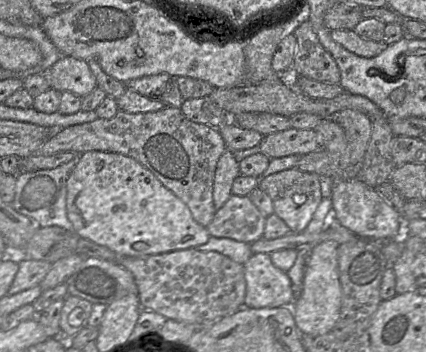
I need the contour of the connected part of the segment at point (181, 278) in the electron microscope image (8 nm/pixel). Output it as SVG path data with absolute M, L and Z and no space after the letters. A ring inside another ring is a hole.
M80 238L76 245L75 254L109 260L122 266L134 277L138 287L141 309L155 311L176 321L216 321L244 307L246 281L243 264L239 264L215 251L203 252L195 248L188 248L156 255L131 257L117 254L109 248L96 244L89 239Z

